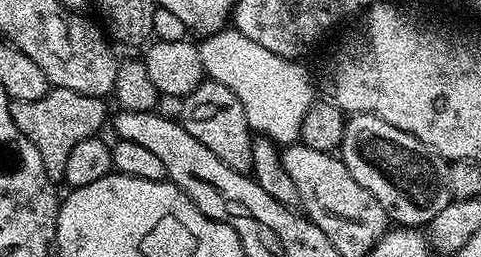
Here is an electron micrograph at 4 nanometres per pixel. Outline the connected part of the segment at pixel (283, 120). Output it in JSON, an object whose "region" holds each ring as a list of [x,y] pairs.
{"region":[[[224,27],[219,33],[211,33],[198,42],[204,74],[210,80],[221,83],[241,99],[245,107],[245,119],[252,131],[266,135],[280,146],[294,145],[301,135],[301,123],[305,111],[317,99],[317,93],[307,78],[307,69],[298,60],[282,57],[261,43],[253,43],[233,27]]]}

